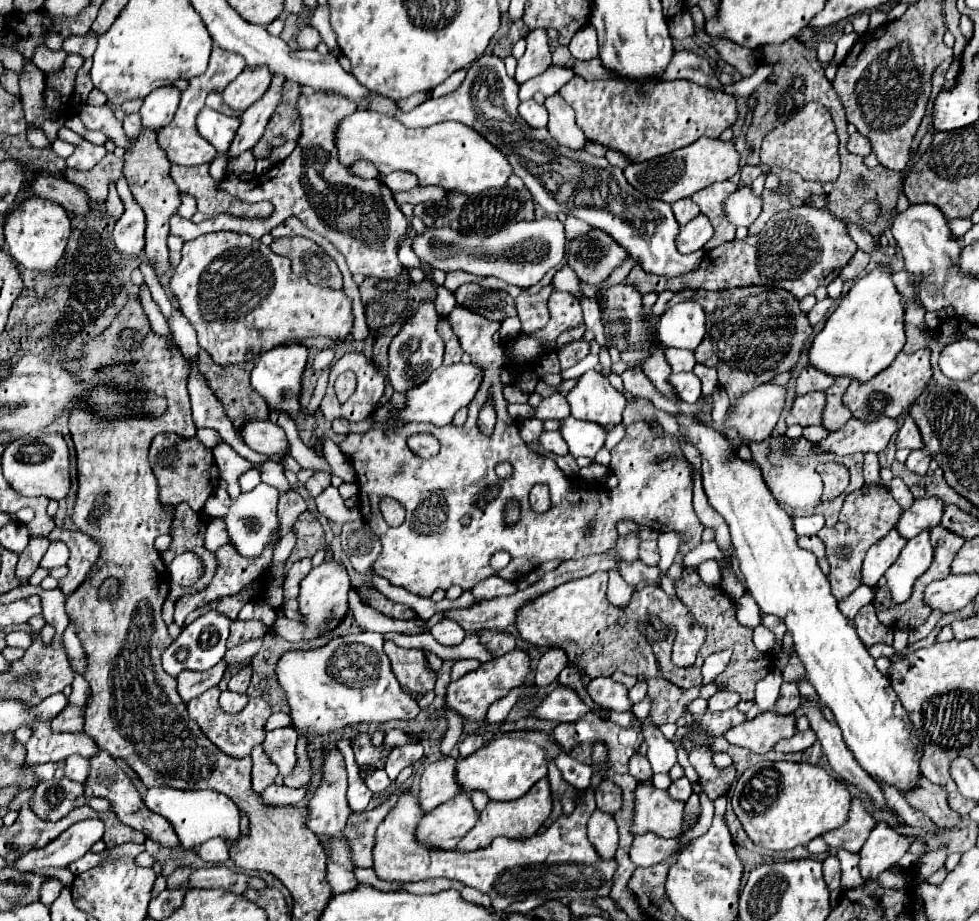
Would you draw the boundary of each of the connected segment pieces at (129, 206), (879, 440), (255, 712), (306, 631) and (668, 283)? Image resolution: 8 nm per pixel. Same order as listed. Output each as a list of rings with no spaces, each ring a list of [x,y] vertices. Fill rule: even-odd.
[[[124,177],[117,181],[116,189],[124,203],[125,211],[114,227],[112,239],[122,253],[140,255],[144,251],[144,229],[146,229],[144,211],[134,200]]]
[[[880,417],[868,425],[858,419],[850,419],[842,429],[830,433],[820,443],[814,443],[814,451],[830,451],[834,455],[850,453],[880,453],[896,433],[896,419]]]
[[[212,687],[212,689],[204,691],[198,699],[192,699],[188,703],[190,717],[200,725],[202,733],[218,749],[222,749],[226,755],[232,755],[232,757],[246,757],[246,755],[250,755],[252,747],[254,745],[260,745],[264,741],[264,735],[266,735],[264,723],[272,715],[270,705],[262,697],[256,697],[256,699],[250,699],[247,706],[238,715],[232,715],[232,713],[224,713],[220,709],[218,697],[220,697],[220,689],[218,687]]]
[[[324,561],[320,567],[312,569],[300,583],[300,595],[298,595],[298,611],[302,619],[278,618],[276,621],[276,633],[280,637],[286,637],[290,643],[298,641],[312,641],[328,631],[336,629],[344,617],[348,615],[348,589],[350,589],[350,577],[342,563]]]
[[[800,205],[790,211],[780,211],[764,225],[758,235],[746,235],[742,241],[724,243],[706,253],[698,271],[666,279],[660,275],[646,275],[640,267],[634,267],[624,285],[634,285],[642,295],[644,293],[662,293],[662,291],[680,291],[680,289],[706,289],[722,291],[748,285],[778,287],[790,291],[798,301],[808,293],[814,293],[820,285],[830,285],[838,277],[842,267],[856,253],[856,243],[848,237],[846,227],[826,209],[812,209]]]

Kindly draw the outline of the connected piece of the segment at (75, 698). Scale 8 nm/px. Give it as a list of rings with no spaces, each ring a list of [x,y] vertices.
[[[74,671],[72,695],[68,697],[68,701],[72,701],[72,703],[78,703],[78,707],[84,707],[86,699],[88,699],[88,683],[86,683],[86,679],[84,679],[80,673],[76,673],[76,671]]]

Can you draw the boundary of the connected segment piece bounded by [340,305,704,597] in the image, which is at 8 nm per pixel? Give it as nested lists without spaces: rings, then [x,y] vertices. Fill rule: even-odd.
[[[455,305],[447,319],[462,349],[472,357],[472,363],[486,367],[484,381],[468,405],[466,423],[460,427],[404,423],[400,429],[386,429],[382,423],[374,423],[368,433],[350,433],[340,443],[340,451],[352,461],[356,471],[356,483],[360,489],[358,509],[382,541],[382,553],[372,567],[376,575],[422,597],[430,597],[436,589],[446,591],[452,585],[460,585],[464,591],[470,591],[474,585],[492,575],[518,583],[526,573],[548,559],[580,559],[594,553],[606,553],[616,543],[616,521],[620,519],[632,519],[638,525],[646,525],[662,533],[676,531],[692,535],[690,543],[680,545],[682,555],[700,543],[704,525],[692,509],[694,467],[680,449],[680,443],[688,443],[682,429],[676,435],[670,435],[654,421],[632,423],[626,429],[624,439],[610,451],[609,469],[618,477],[618,487],[612,491],[598,489],[596,493],[594,487],[582,485],[572,491],[572,481],[564,477],[562,469],[552,459],[526,447],[520,437],[518,423],[506,413],[508,403],[502,395],[504,385],[500,383],[500,371],[516,361],[506,345],[494,341],[500,323],[459,305]],[[488,397],[492,397],[496,409],[494,431],[498,431],[498,439],[482,435],[476,425],[478,413]],[[422,431],[436,435],[442,445],[440,453],[432,459],[420,459],[406,445],[406,439],[412,433]],[[660,453],[668,455],[664,463],[654,461]],[[500,461],[510,461],[514,465],[514,475],[510,479],[500,481],[500,477],[496,477],[494,467]],[[536,483],[550,487],[552,509],[544,515],[536,515],[528,503],[528,493]],[[382,497],[394,497],[406,507],[406,521],[400,527],[388,527],[382,519],[378,509]],[[510,499],[518,499],[522,503],[522,517],[514,527],[504,525],[504,505]],[[466,513],[472,517],[470,527],[460,523]],[[588,521],[592,521],[590,537],[584,535]],[[498,549],[508,551],[512,557],[502,571],[494,571],[490,567],[490,557]]]

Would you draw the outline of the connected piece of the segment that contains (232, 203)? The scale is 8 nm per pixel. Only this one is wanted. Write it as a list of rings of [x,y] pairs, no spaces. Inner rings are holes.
[[[172,165],[172,179],[178,185],[182,193],[188,193],[196,199],[198,211],[192,215],[194,223],[202,223],[206,219],[212,219],[214,215],[226,213],[226,215],[242,215],[242,217],[260,217],[268,219],[274,211],[274,205],[268,201],[262,203],[244,203],[240,199],[234,199],[226,191],[218,191],[216,181],[208,173],[208,165],[198,167],[180,167]]]

